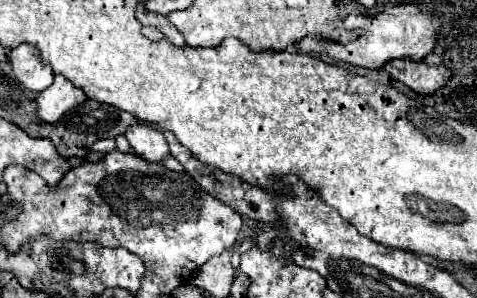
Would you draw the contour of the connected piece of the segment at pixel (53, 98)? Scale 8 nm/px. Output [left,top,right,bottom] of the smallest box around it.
[37,75,85,123]

